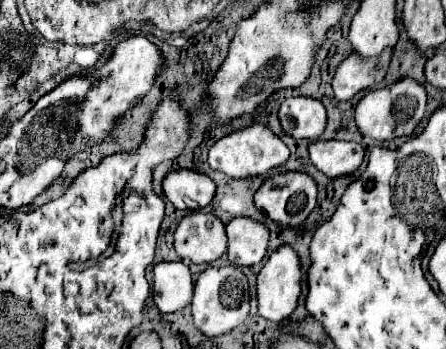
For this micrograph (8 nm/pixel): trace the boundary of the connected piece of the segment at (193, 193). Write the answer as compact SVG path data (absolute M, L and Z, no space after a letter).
M173 170L163 180L167 200L179 210L203 210L215 194L215 184L209 176L193 170Z

